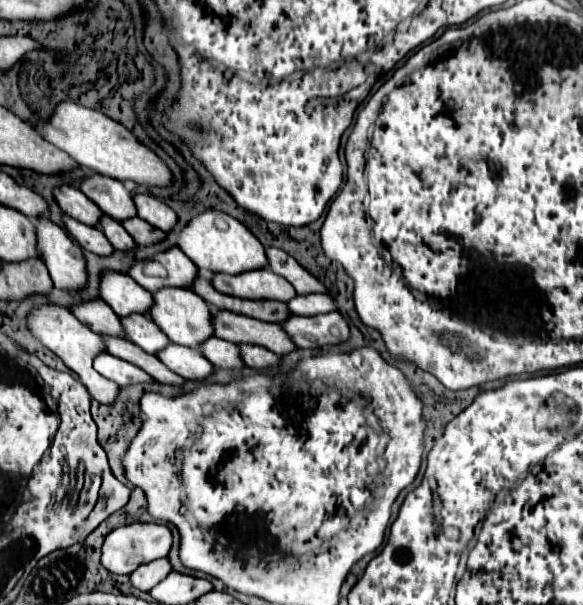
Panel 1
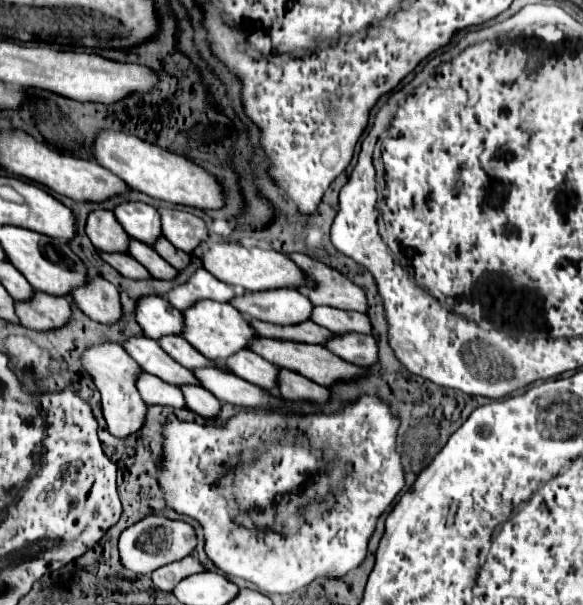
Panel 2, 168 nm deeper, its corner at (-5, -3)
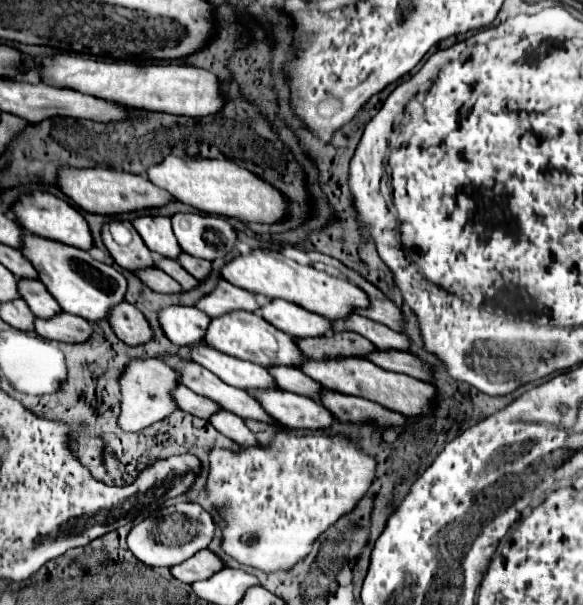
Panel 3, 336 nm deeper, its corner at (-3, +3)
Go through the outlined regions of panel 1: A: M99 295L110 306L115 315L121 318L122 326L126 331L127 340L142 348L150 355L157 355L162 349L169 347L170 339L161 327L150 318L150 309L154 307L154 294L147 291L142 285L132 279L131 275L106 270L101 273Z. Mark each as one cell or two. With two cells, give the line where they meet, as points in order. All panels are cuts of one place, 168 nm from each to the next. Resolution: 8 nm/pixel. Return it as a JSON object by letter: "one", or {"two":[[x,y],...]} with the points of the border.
{"A":{"two":[[148,315],[132,313],[121,318]]}}

